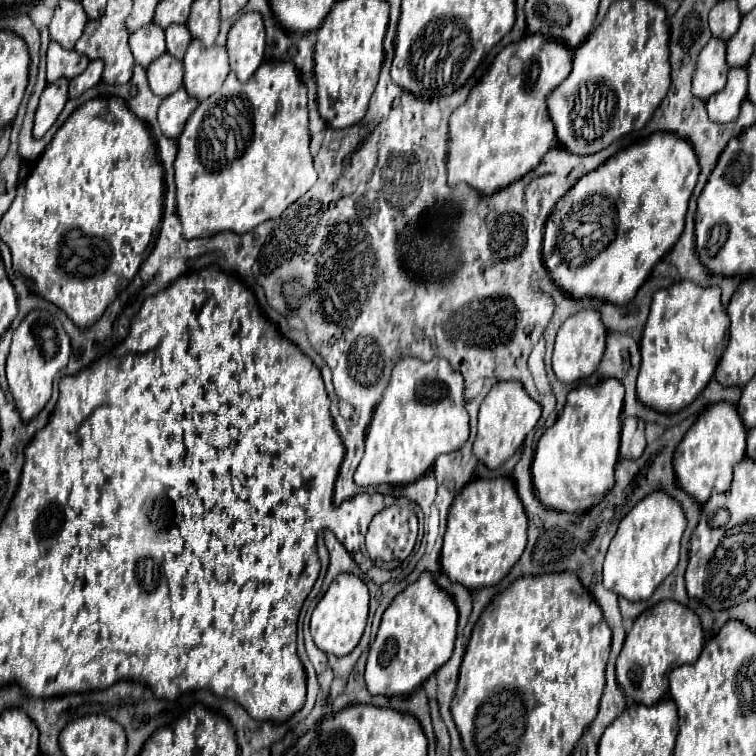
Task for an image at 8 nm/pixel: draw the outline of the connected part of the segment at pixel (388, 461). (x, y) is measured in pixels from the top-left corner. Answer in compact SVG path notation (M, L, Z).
M401 358L391 374L389 388L377 404L371 424L365 436L365 456L355 472L357 486L379 486L379 484L411 484L421 478L435 462L437 456L455 452L469 438L469 414L463 398L463 376L453 370L447 360L433 358L423 362L419 358Z

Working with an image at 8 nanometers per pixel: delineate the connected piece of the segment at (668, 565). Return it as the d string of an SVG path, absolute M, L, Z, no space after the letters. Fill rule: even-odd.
M661 490L647 494L625 514L625 518L621 520L617 528L617 534L613 536L609 544L609 550L603 562L603 586L627 600L647 600L655 592L655 588L675 570L677 560L679 560L679 542L685 528L687 528L687 520L685 520L685 512L681 504L673 502L671 496Z

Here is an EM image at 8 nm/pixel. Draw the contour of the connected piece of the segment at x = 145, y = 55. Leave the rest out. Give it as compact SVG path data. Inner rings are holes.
M151 22L129 36L129 48L135 56L135 62L147 68L165 52L165 34L155 22Z

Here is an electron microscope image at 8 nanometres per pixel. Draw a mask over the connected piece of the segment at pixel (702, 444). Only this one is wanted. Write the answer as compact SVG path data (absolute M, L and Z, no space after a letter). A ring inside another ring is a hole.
M717 402L709 406L697 422L687 430L685 438L675 450L675 474L689 496L705 504L713 492L727 492L733 478L733 466L745 458L745 426L737 414L737 408L729 402Z

